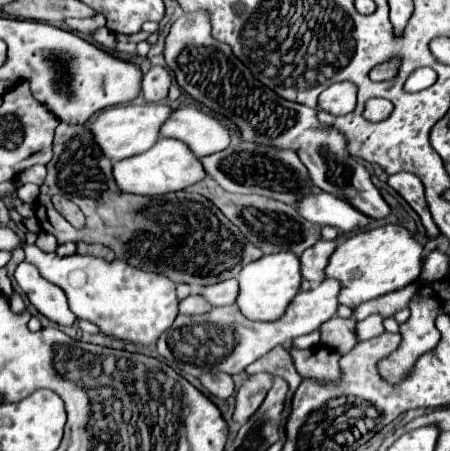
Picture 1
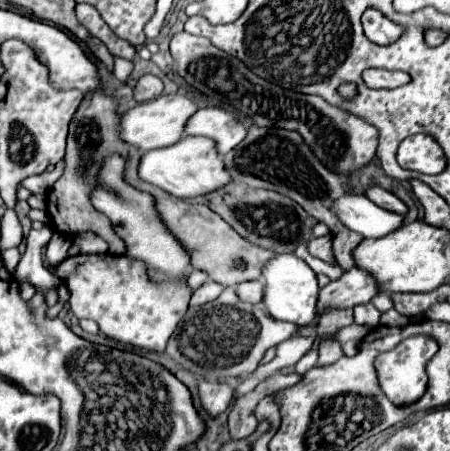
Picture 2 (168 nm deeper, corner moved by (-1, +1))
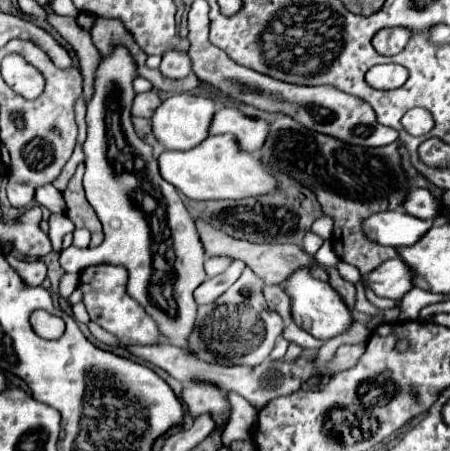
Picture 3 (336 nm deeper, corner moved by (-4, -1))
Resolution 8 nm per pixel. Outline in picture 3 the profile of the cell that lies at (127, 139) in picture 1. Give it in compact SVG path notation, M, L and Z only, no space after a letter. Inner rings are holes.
M175 93L169 99L165 99L151 115L151 129L153 129L153 135L157 137L157 141L165 149L185 151L185 149L199 145L207 137L207 127L209 127L209 121L215 111L217 111L217 105L207 97Z

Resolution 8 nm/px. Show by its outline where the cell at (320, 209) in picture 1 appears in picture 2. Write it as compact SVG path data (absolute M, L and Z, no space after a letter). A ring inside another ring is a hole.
M366 195L342 197L342 201L334 205L334 213L342 217L348 229L360 233L364 239L386 237L388 233L402 227L406 219L404 215L374 205L374 201L370 201Z

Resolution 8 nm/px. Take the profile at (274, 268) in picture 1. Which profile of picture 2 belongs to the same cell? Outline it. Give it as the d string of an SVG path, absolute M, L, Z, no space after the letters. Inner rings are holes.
M284 253L284 255L276 255L272 261L268 261L264 273L262 273L262 281L266 281L264 287L264 303L268 313L274 319L282 319L282 321L290 321L294 325L310 325L314 321L314 317L318 317L318 281L316 281L316 273L302 261L298 259L294 253Z

